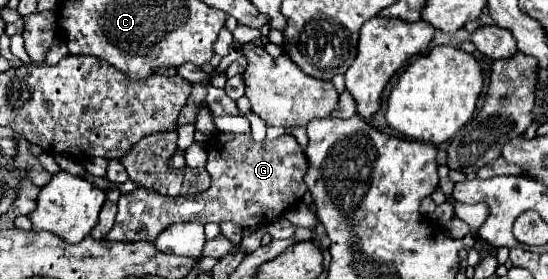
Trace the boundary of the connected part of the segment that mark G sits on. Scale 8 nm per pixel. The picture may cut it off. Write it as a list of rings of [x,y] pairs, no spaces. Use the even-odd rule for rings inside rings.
[[[216,133],[206,141],[206,169],[212,177],[208,191],[190,197],[162,197],[154,189],[138,187],[118,199],[118,215],[114,229],[104,237],[108,241],[154,241],[166,227],[178,221],[224,223],[234,221],[242,227],[272,223],[290,205],[298,203],[306,193],[302,181],[308,171],[308,161],[292,135],[282,135],[274,141],[256,143],[250,133]]]

